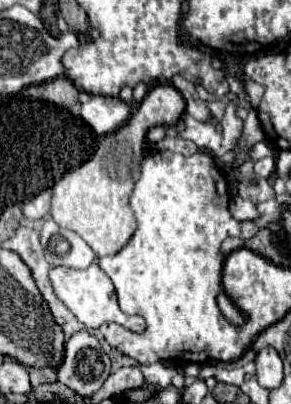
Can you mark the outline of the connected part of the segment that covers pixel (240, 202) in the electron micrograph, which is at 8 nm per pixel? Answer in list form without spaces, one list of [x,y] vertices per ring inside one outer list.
[[[235,196],[229,204],[229,208],[233,210],[233,218],[235,220],[257,220],[259,218],[259,212],[257,212],[257,206],[251,202],[251,200],[245,200],[245,198],[239,198]]]

